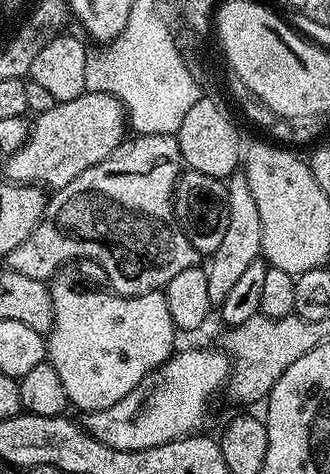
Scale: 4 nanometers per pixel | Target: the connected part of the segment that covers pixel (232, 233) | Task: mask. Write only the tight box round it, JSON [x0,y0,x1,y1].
[206,174,262,306]

